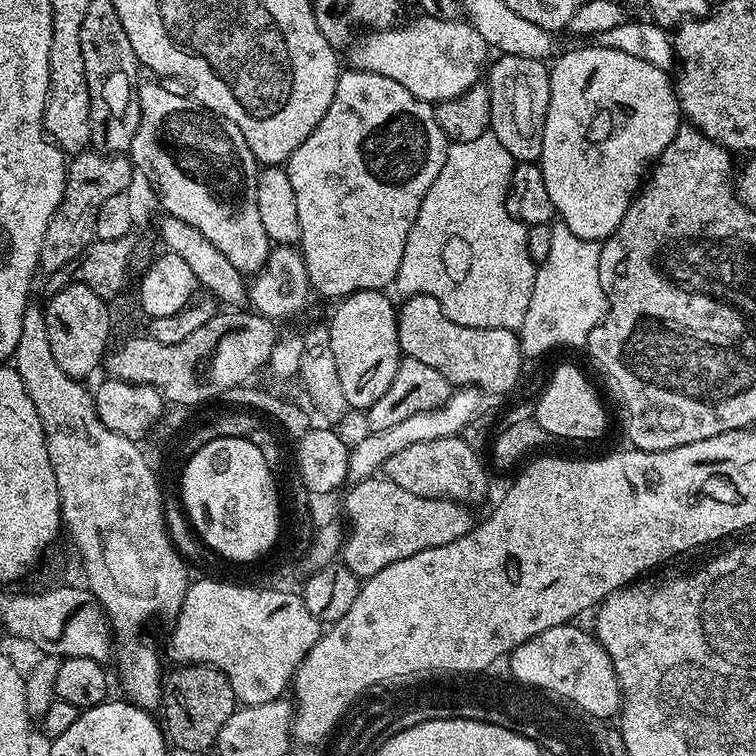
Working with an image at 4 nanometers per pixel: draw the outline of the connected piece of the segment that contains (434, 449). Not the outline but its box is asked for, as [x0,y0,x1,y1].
[383,435,488,506]

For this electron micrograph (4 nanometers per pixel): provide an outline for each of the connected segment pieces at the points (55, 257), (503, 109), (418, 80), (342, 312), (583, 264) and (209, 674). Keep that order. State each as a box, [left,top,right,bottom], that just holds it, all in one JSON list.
[[39,150,134,272],[486,54,552,164],[347,14,489,102],[327,290,402,410],[518,222,608,357],[166,664,238,752]]

